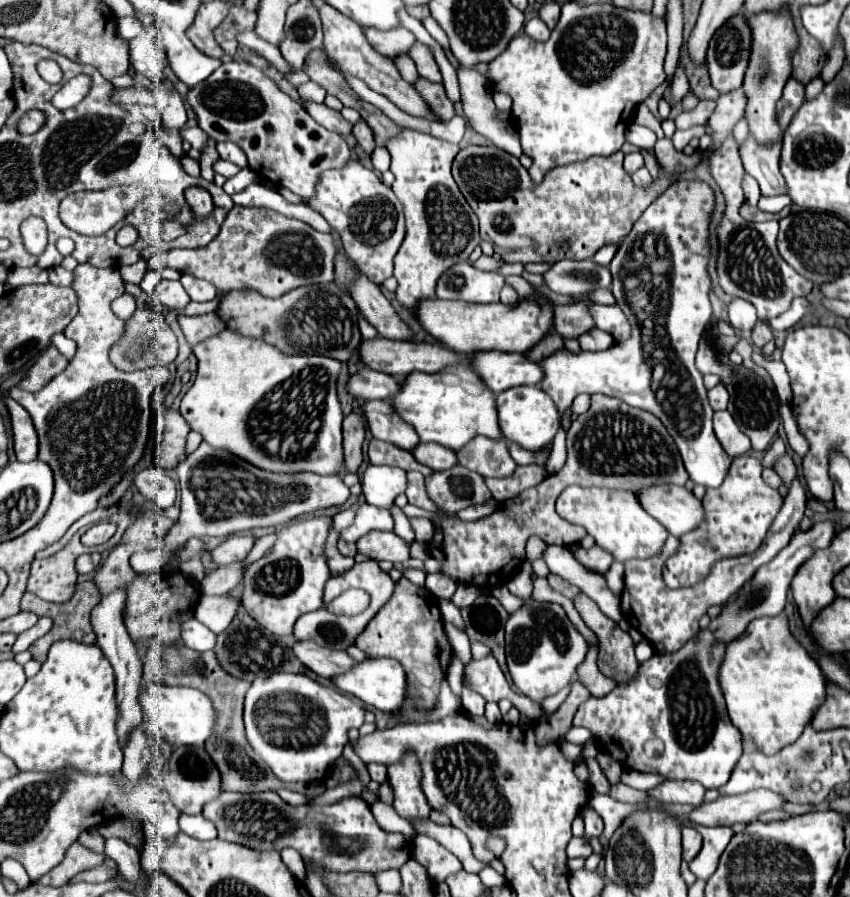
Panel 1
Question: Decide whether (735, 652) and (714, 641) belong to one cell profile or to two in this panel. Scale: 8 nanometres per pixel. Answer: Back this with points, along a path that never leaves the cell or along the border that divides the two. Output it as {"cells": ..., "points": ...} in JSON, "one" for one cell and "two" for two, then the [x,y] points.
{"cells":"two","points":[[741,732],[729,718],[725,697],[719,686],[718,675],[727,644],[736,637],[744,635],[749,622],[755,620]]}

